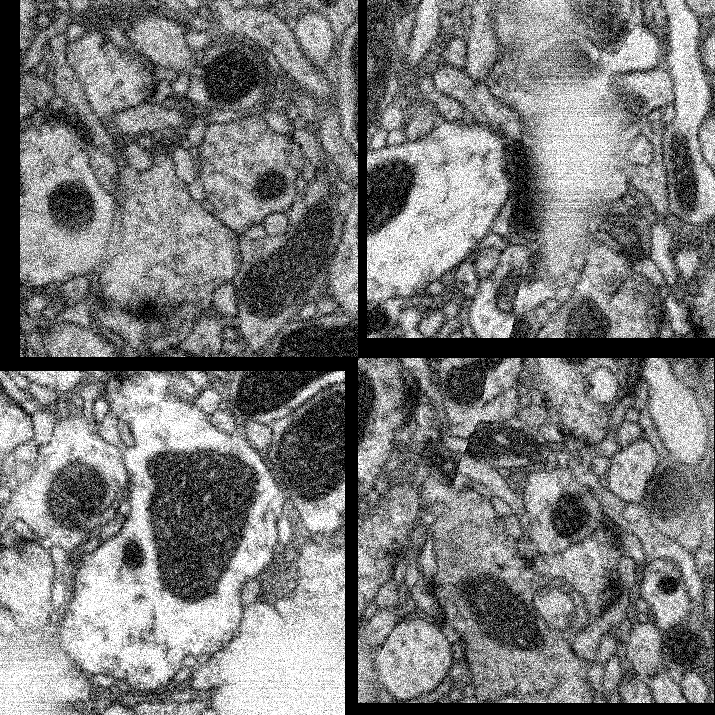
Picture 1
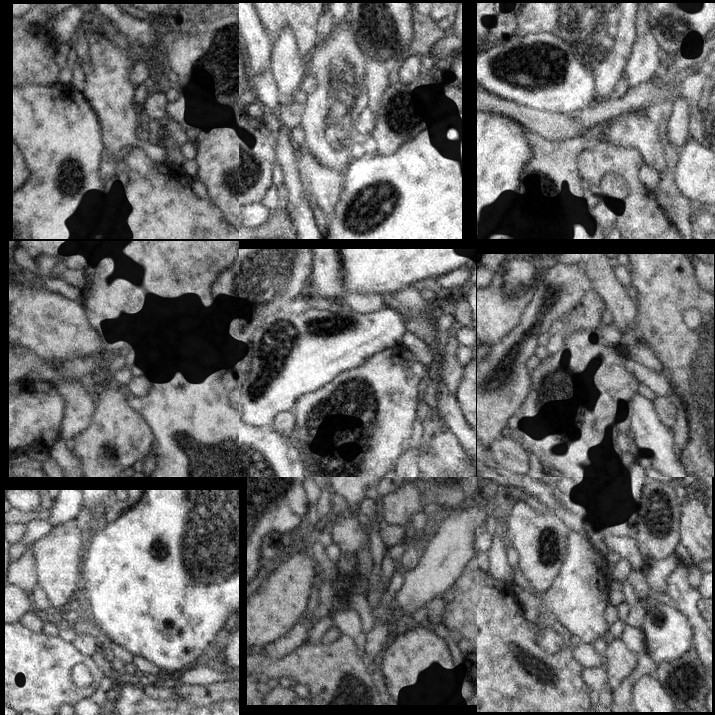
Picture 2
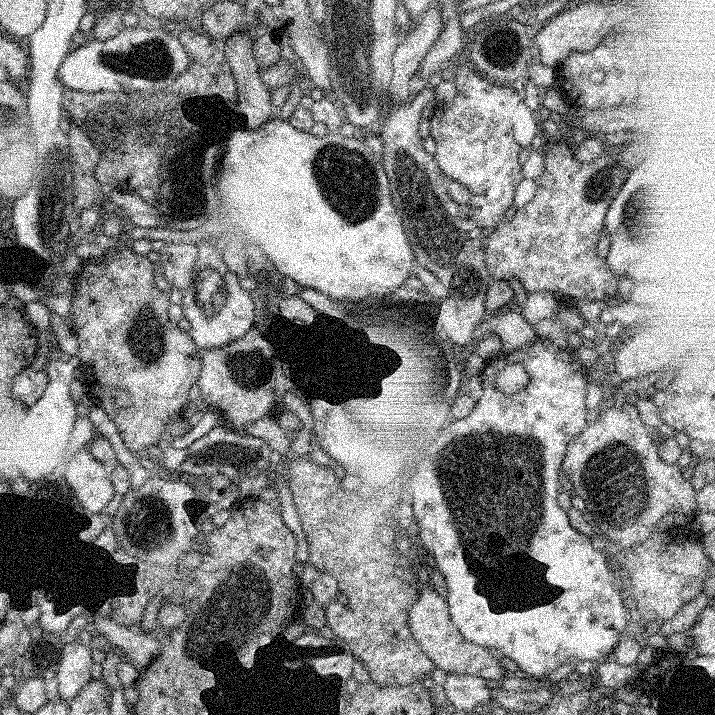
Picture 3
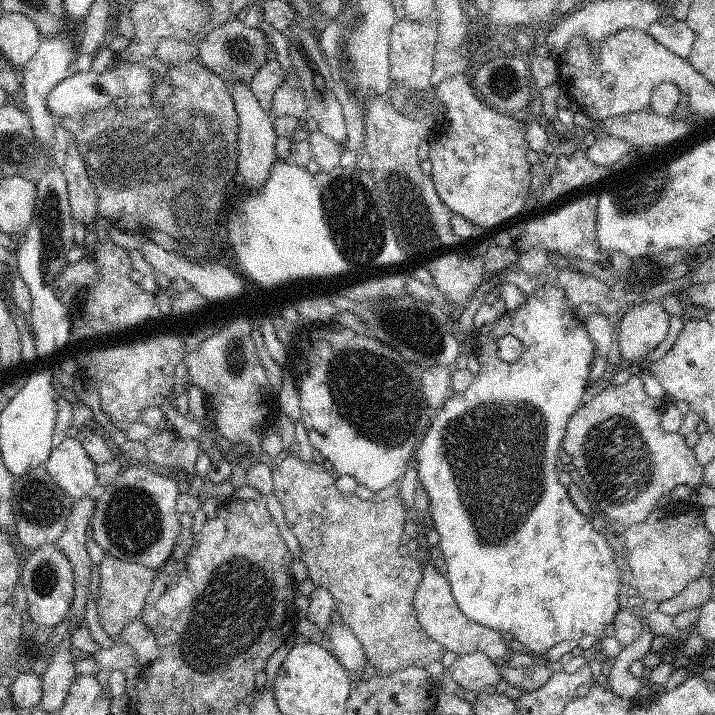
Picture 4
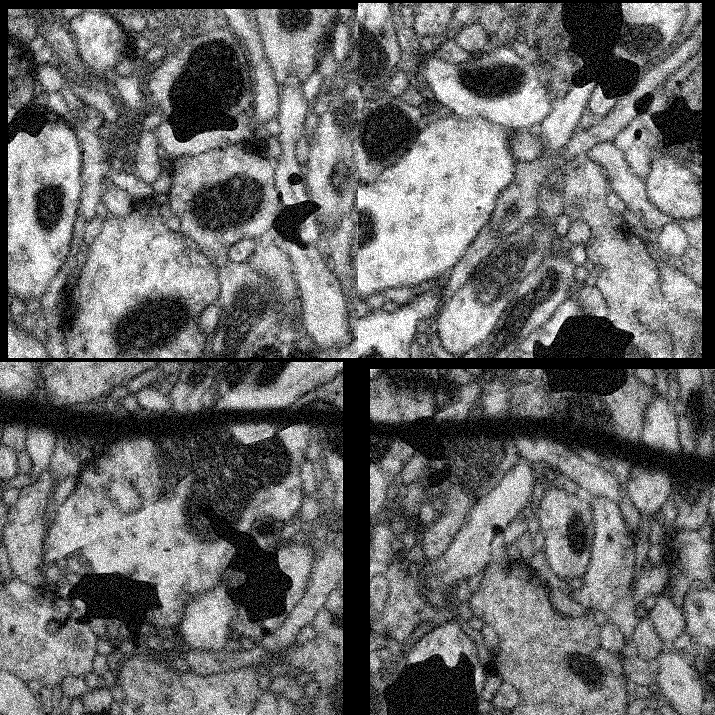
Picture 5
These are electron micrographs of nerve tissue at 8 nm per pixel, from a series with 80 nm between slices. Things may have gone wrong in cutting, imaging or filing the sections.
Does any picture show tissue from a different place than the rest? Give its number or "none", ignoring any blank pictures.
none

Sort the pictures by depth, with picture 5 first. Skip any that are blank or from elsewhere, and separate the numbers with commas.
5, 2, 1, 3, 4

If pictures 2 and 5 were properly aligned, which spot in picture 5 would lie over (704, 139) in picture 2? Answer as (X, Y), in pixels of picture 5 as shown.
(673, 158)

